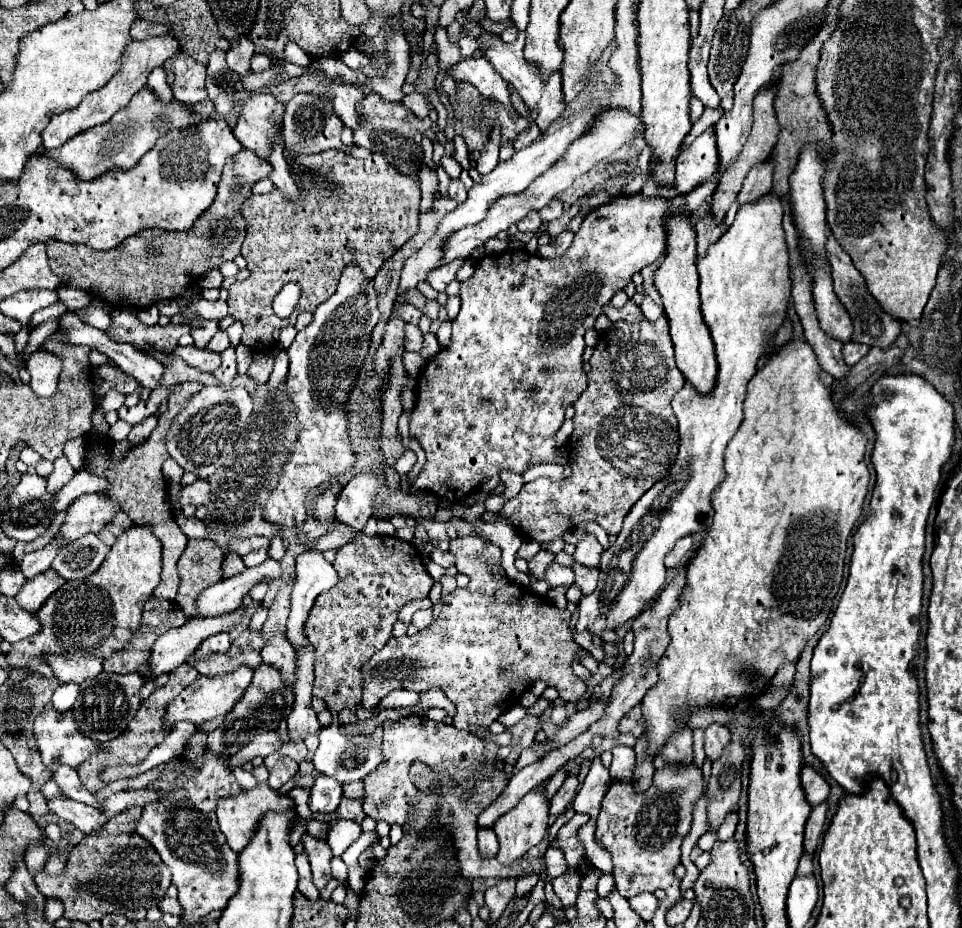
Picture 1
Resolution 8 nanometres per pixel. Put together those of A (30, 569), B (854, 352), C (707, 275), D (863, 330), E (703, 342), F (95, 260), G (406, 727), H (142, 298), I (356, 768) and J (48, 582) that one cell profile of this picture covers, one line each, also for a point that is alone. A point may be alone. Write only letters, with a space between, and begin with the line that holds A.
A
B
C
D
E
F H
G
I
J

